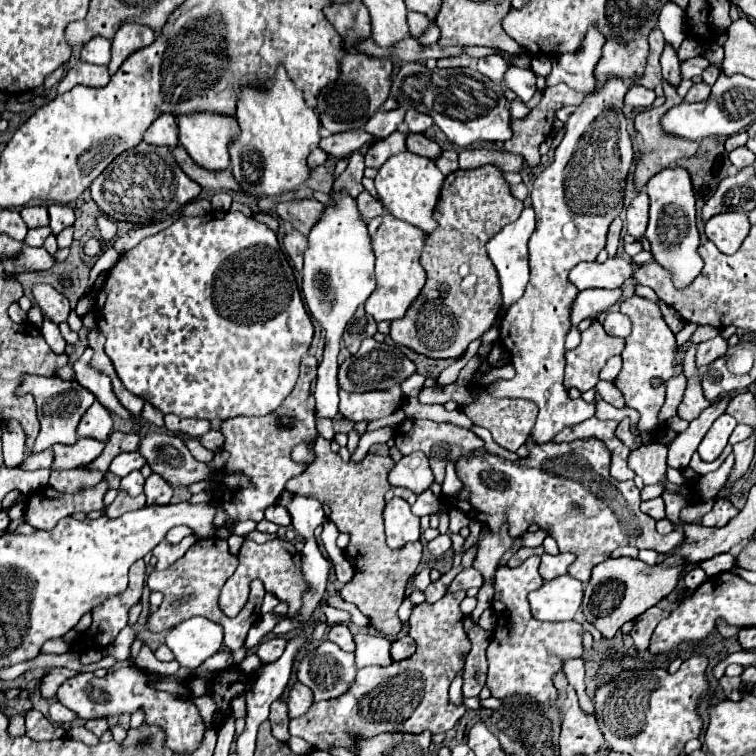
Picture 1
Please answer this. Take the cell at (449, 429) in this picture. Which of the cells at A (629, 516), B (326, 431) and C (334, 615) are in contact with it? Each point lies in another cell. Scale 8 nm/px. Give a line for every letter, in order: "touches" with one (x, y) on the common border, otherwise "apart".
A: touches (469, 455)
B: apart
C: apart

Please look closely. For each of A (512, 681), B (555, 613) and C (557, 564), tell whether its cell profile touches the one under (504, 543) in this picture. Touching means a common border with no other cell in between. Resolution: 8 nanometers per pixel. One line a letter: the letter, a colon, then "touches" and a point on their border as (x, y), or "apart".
A: touches (495, 574)
B: apart
C: apart

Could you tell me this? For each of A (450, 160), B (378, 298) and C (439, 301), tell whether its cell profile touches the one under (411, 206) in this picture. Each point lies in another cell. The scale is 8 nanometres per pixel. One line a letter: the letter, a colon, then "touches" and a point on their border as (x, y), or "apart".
A: touches (439, 168)
B: touches (406, 221)
C: touches (436, 205)

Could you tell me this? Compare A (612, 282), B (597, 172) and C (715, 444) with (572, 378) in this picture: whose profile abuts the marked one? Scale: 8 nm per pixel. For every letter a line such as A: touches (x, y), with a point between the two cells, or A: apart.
A: apart
B: touches (564, 371)
C: apart

